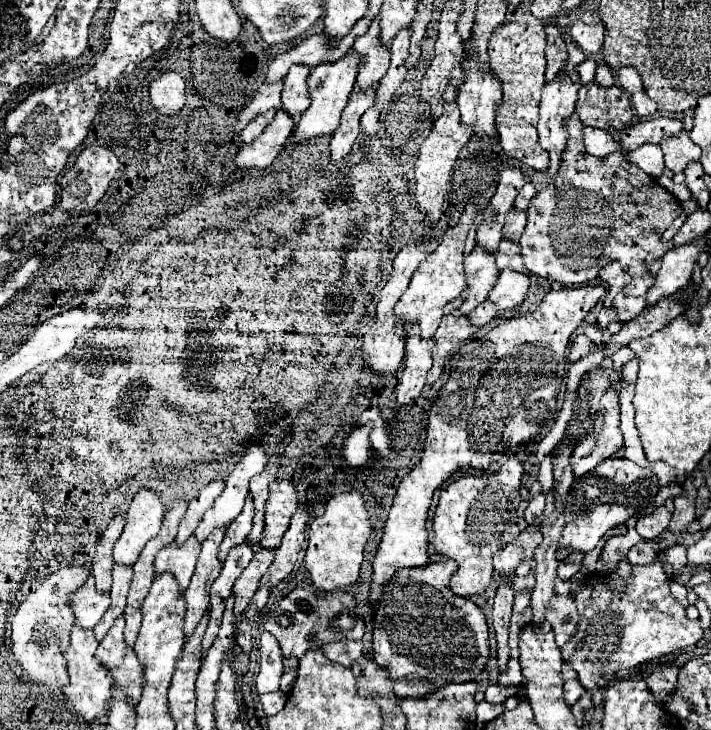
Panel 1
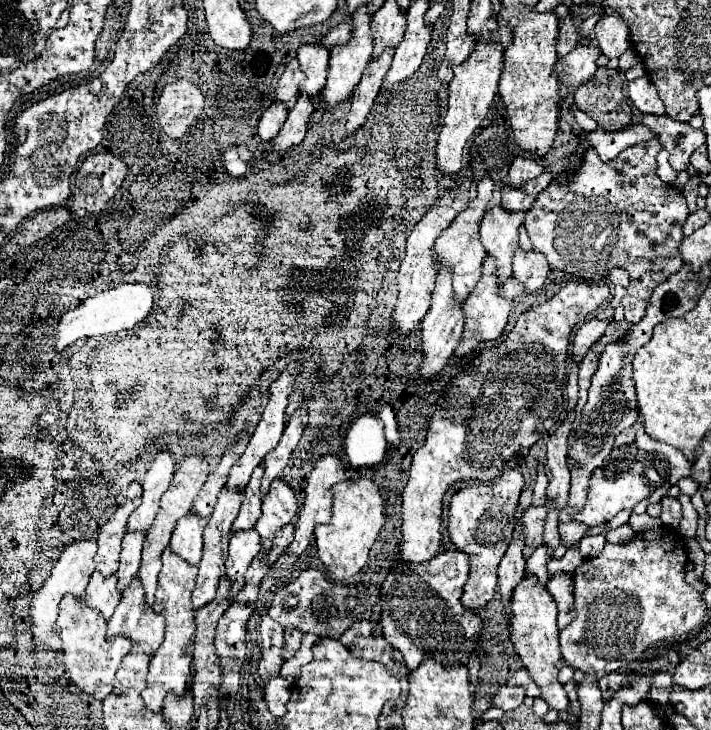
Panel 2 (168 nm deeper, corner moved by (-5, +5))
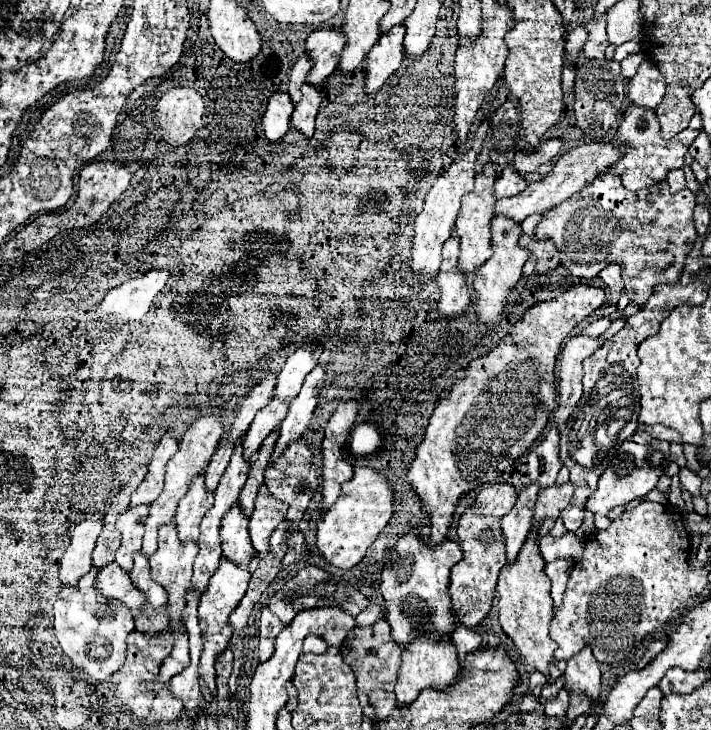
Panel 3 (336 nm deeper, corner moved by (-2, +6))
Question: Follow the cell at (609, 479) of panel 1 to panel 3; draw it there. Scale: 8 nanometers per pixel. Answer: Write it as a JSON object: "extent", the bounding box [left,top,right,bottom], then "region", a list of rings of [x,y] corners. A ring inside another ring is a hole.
{"extent":[586,439,670,515],"region":[[[626,439],[620,447],[616,457],[608,463],[604,475],[598,481],[598,489],[588,497],[586,509],[594,515],[608,515],[610,509],[618,505],[626,505],[632,499],[638,499],[652,491],[658,483],[658,479],[666,473],[670,465],[670,451],[668,451],[668,441],[658,441],[652,439],[646,445],[638,445],[632,439]]]}

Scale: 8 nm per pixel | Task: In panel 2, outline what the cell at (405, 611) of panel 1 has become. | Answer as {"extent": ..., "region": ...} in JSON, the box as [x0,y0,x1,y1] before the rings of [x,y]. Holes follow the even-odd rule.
{"extent":[381,550,483,670],"region":[[[445,550],[425,564],[399,560],[387,574],[381,586],[381,628],[385,640],[405,656],[407,668],[415,670],[427,658],[449,664],[453,656],[465,664],[479,650],[483,622],[461,604],[467,572],[469,556],[461,550]]]}

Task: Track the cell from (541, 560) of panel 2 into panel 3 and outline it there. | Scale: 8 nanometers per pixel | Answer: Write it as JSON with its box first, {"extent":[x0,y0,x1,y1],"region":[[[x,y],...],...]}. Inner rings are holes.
{"extent":[538,531,584,563],"region":[[[570,531],[558,539],[554,539],[552,535],[544,535],[538,541],[538,545],[540,545],[540,555],[546,563],[554,561],[554,559],[580,561],[584,555],[584,541],[574,537],[574,533],[570,533]]]}

